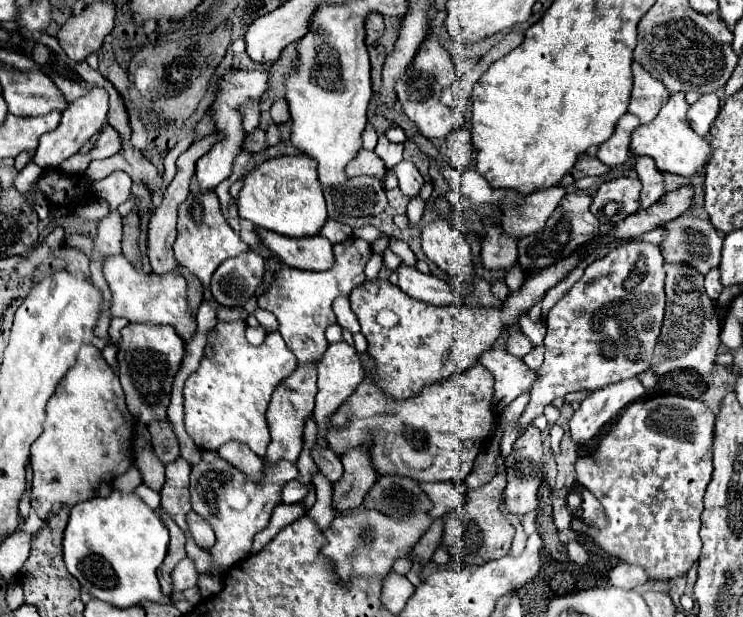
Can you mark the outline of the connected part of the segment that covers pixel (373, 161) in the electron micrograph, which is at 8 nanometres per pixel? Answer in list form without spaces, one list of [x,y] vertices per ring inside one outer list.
[[[359,149],[357,155],[355,155],[355,159],[351,159],[347,163],[347,173],[349,173],[349,177],[375,175],[375,177],[383,179],[383,175],[385,175],[385,163],[377,157],[375,151]]]

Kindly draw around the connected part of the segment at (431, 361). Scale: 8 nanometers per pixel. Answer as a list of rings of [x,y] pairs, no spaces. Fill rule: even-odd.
[[[681,187],[671,193],[665,193],[657,203],[649,207],[649,211],[641,209],[635,215],[629,215],[621,223],[613,225],[609,233],[593,237],[585,247],[577,249],[569,257],[527,277],[521,289],[511,291],[509,297],[499,307],[469,307],[469,305],[433,307],[423,301],[411,299],[397,285],[385,279],[365,281],[363,285],[355,287],[349,301],[351,301],[353,313],[359,319],[361,333],[369,343],[367,355],[373,359],[373,367],[369,369],[369,375],[373,375],[375,385],[389,399],[399,401],[399,399],[409,399],[419,395],[419,391],[429,383],[453,377],[473,367],[479,355],[489,351],[495,339],[503,331],[507,331],[511,325],[517,325],[519,315],[529,313],[529,309],[535,307],[551,287],[561,283],[571,273],[571,269],[575,269],[589,255],[589,251],[595,251],[613,241],[637,239],[639,235],[677,219],[691,207],[691,199],[693,199],[691,187]]]

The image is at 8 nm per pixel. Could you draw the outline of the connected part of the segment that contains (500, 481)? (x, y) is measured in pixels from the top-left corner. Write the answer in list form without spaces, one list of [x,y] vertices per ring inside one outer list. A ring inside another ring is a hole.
[[[501,453],[497,455],[495,465],[497,465],[497,475],[489,483],[485,483],[483,487],[467,491],[465,505],[443,517],[443,521],[445,521],[443,545],[451,545],[453,555],[457,559],[465,561],[467,565],[479,565],[479,563],[485,563],[485,561],[499,559],[499,557],[507,555],[509,549],[511,549],[513,537],[515,537],[515,527],[507,521],[507,517],[499,509],[501,493],[503,493],[505,483],[507,483],[505,459],[503,459]]]

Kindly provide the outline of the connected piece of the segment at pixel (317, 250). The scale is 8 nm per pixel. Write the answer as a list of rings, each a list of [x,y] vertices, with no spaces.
[[[257,229],[265,245],[275,251],[289,267],[309,269],[309,271],[327,271],[333,267],[333,245],[329,239],[315,235],[315,239],[283,239],[271,231]]]

